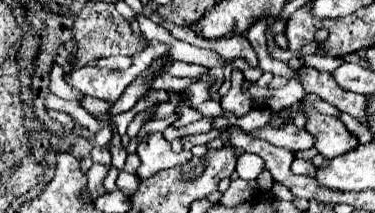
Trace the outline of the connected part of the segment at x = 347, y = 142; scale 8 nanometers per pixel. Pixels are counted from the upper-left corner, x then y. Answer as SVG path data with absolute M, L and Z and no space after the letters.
M303 108L303 114L307 120L305 128L315 136L315 148L319 150L319 154L323 154L323 158L331 160L353 150L359 144L359 140L351 136L351 132L339 118L325 116L315 108Z

